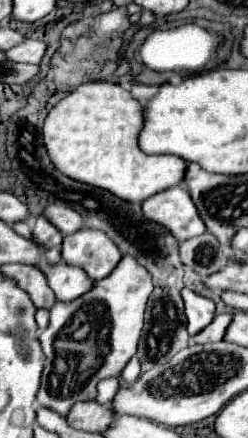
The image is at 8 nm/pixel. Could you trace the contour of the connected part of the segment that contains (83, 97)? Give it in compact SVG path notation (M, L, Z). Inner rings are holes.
M114 82L82 84L48 112L42 128L44 148L60 174L72 180L80 180L82 184L92 184L94 188L106 188L106 192L112 192L112 196L120 196L120 200L142 202L160 190L180 184L186 166L186 162L178 156L150 156L138 148L136 138L142 128L142 110L142 104Z

